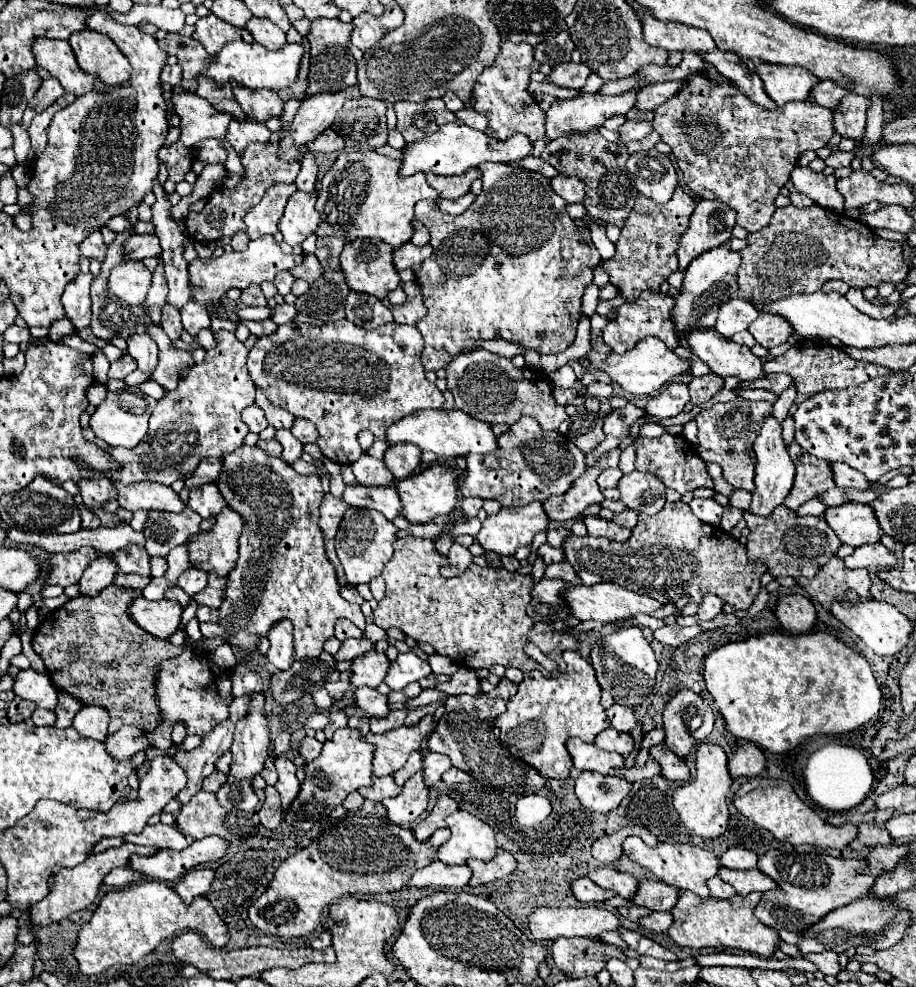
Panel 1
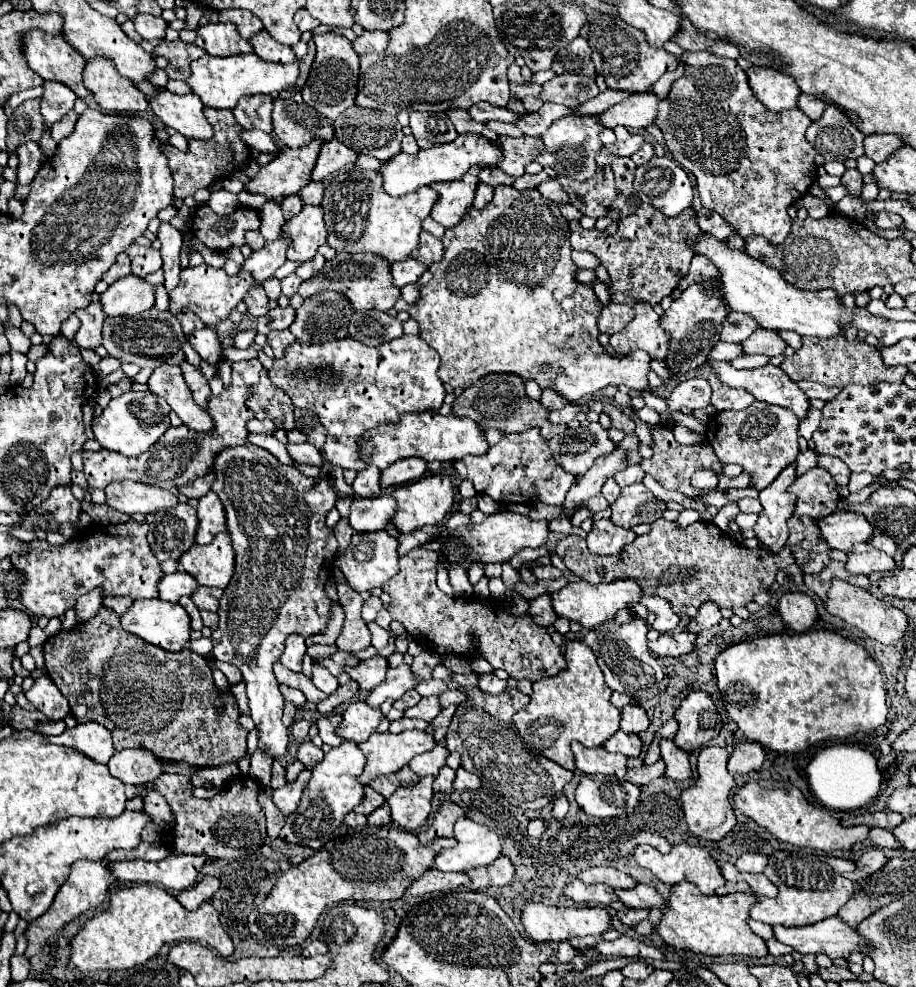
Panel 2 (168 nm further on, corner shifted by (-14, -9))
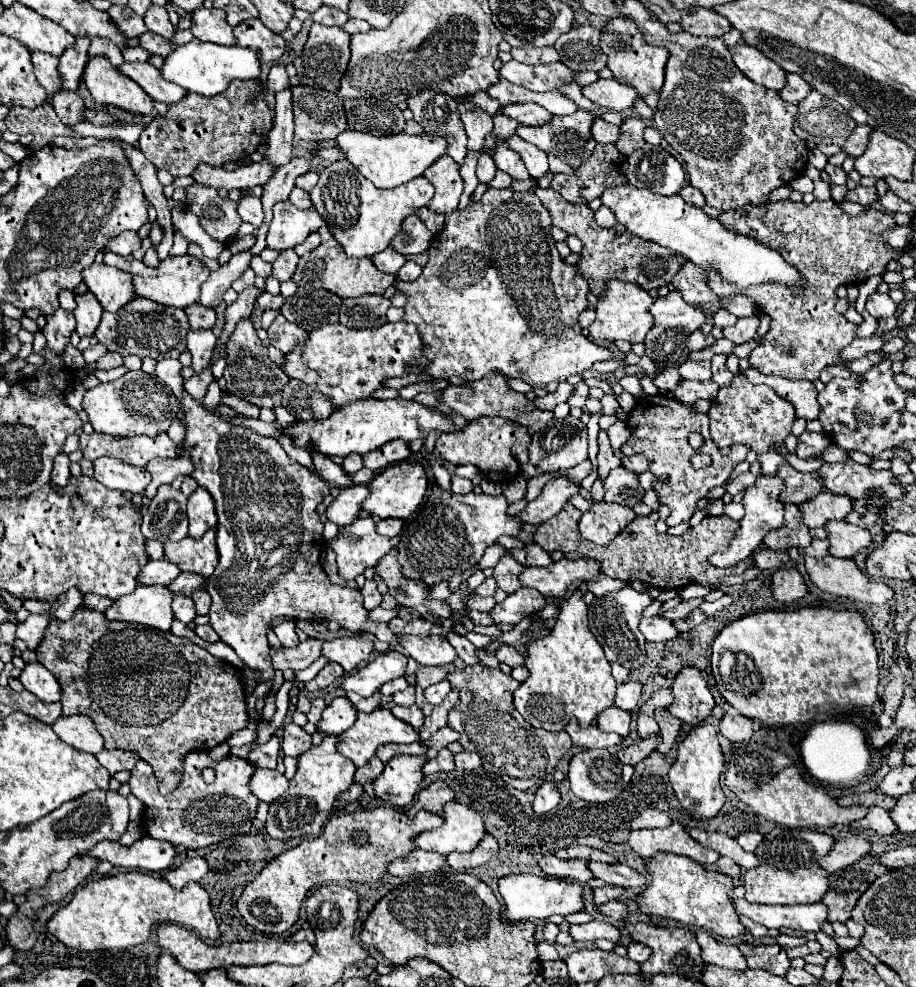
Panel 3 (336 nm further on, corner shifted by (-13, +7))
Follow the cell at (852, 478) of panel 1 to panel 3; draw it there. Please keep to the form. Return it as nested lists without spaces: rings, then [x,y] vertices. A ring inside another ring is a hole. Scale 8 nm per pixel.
[[[807,430],[799,436],[799,458],[801,460],[813,460],[823,450],[827,450],[833,442],[825,434],[809,434]]]

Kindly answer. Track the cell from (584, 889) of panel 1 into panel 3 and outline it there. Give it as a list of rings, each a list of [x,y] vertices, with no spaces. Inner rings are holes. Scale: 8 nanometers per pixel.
[[[543,856],[541,858],[541,870],[547,876],[575,880],[575,882],[589,882],[593,878],[593,872],[589,870],[585,860],[561,860],[555,856]]]

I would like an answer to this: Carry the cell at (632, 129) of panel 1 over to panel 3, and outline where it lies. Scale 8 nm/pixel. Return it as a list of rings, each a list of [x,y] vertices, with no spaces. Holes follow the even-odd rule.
[[[595,118],[595,122],[593,122],[593,138],[597,142],[611,142],[611,144],[615,144],[619,140],[619,136],[621,136],[621,130],[617,126],[605,122],[603,118]]]

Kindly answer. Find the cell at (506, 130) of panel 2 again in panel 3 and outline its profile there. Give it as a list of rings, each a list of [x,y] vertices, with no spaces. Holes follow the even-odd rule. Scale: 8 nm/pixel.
[[[509,104],[509,106],[503,106],[503,114],[527,126],[537,126],[551,118],[551,114],[545,108],[541,108],[539,104]]]

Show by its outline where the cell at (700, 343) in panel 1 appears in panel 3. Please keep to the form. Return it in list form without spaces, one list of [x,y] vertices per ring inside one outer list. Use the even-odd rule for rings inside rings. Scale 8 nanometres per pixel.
[[[747,368],[743,370],[747,380],[751,384],[765,384],[771,386],[781,398],[791,402],[797,410],[799,418],[815,420],[821,412],[819,402],[817,402],[817,388],[813,386],[811,380],[787,380],[787,378],[777,378],[759,372],[757,368]]]

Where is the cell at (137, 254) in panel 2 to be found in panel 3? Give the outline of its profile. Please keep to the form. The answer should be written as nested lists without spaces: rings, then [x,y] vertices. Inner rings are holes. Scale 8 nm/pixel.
[[[123,232],[121,236],[113,238],[113,242],[107,244],[107,250],[117,252],[119,256],[125,256],[125,258],[129,258],[139,248],[141,248],[141,238],[135,232]]]

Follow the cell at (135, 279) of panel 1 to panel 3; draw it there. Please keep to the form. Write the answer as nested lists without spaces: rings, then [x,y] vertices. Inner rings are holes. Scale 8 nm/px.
[[[93,264],[83,272],[83,280],[107,312],[117,312],[135,298],[133,276],[119,268]]]

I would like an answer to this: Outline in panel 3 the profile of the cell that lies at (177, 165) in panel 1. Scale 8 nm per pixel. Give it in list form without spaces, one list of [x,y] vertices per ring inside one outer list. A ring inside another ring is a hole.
[[[233,80],[233,84],[217,96],[187,94],[185,100],[169,106],[167,114],[155,116],[141,132],[141,152],[149,156],[155,168],[163,168],[175,178],[191,176],[199,164],[223,166],[225,162],[239,162],[245,156],[251,156],[257,150],[261,136],[273,128],[271,112],[259,90],[259,80]],[[251,96],[257,96],[255,104],[251,102]]]

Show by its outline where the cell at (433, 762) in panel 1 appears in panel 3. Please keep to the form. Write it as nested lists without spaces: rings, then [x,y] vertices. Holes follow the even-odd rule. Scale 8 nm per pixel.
[[[443,748],[443,750],[439,750],[439,754],[437,754],[437,764],[439,764],[439,770],[441,772],[451,772],[451,770],[455,770],[455,764],[453,764],[453,754],[447,750],[447,748]]]

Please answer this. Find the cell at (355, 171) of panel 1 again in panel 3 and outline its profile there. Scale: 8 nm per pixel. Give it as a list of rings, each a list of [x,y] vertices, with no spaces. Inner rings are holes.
[[[339,160],[321,172],[321,178],[309,196],[313,206],[325,218],[335,240],[343,246],[345,254],[351,258],[363,258],[375,256],[377,252],[389,248],[393,236],[401,232],[403,220],[417,208],[427,206],[433,192],[433,184],[425,176],[413,178],[393,190],[381,190],[373,186],[371,180],[361,176],[361,172],[349,160]]]

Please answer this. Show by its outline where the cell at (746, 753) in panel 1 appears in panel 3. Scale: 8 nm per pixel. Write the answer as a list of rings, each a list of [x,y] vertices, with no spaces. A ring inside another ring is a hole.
[[[725,714],[721,724],[719,724],[719,732],[729,740],[729,742],[745,742],[753,736],[753,722],[745,716],[731,716]]]

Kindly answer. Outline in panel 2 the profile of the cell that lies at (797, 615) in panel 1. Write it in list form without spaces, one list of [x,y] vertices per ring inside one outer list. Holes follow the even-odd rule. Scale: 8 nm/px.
[[[782,592],[778,600],[778,612],[782,622],[794,632],[806,632],[814,624],[818,612],[814,600],[804,592]]]

